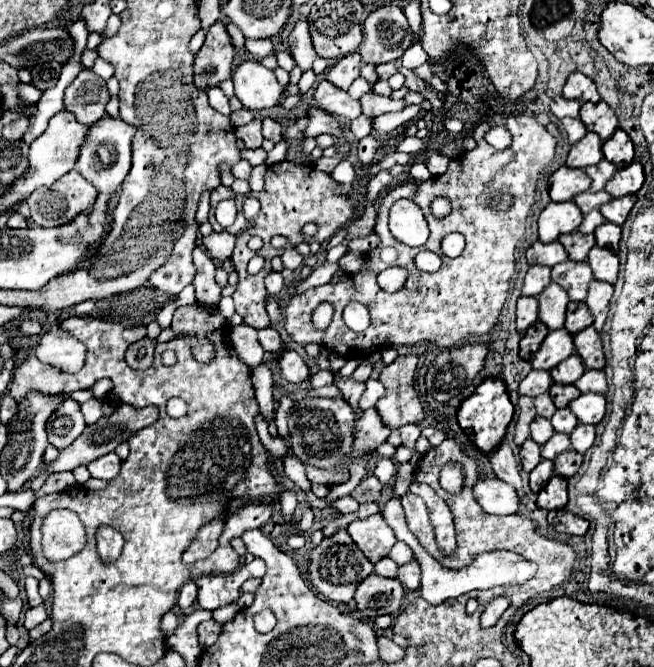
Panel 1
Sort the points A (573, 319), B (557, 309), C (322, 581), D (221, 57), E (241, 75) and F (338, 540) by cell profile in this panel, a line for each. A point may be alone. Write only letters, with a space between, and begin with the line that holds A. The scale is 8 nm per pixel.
A
B
C F
D
E

